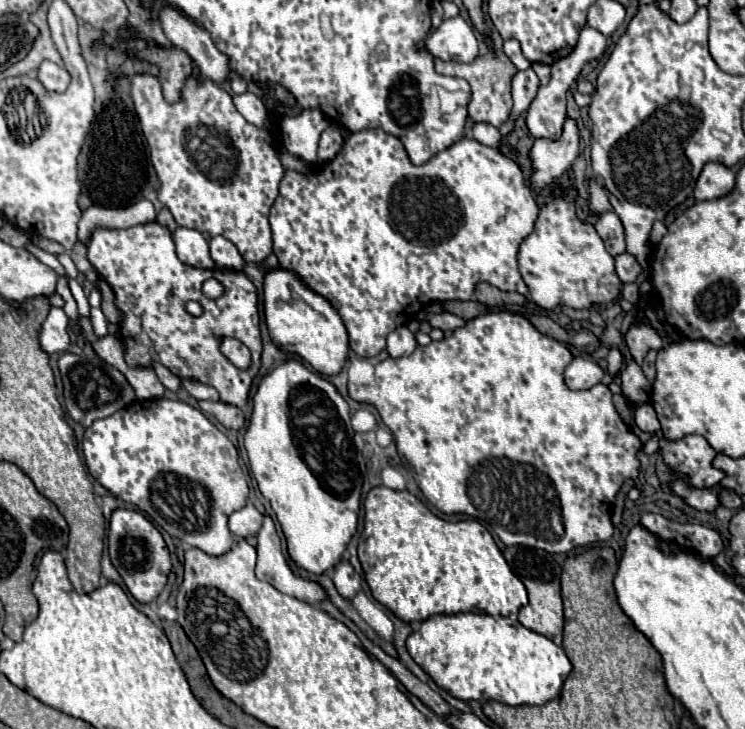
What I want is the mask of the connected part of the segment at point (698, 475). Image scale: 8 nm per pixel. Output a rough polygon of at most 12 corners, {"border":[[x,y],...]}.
{"border":[[701,436],[659,448],[673,472],[695,488],[711,488],[723,472],[711,466],[715,450]]}

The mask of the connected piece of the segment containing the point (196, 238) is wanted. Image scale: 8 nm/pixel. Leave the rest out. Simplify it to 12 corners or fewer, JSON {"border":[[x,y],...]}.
{"border":[[177,228],[173,240],[181,262],[213,268],[205,236]]}

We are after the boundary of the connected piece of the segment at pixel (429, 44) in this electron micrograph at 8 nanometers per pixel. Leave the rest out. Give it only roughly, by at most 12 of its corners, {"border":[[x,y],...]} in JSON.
{"border":[[463,16],[443,20],[425,38],[441,60],[473,62],[477,40]]}

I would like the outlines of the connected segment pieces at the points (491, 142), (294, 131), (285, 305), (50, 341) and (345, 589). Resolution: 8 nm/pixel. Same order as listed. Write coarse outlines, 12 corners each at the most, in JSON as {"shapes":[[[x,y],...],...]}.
{"shapes":[[[473,126],[473,138],[493,148],[503,140],[495,126]],[[311,108],[281,120],[289,154],[317,162],[321,132],[329,126],[323,112]],[[293,272],[265,274],[265,322],[279,350],[323,376],[349,354],[343,320]],[[51,308],[39,330],[45,354],[69,348],[69,318]],[[347,560],[335,566],[333,582],[345,600],[361,592],[361,576]]]}

